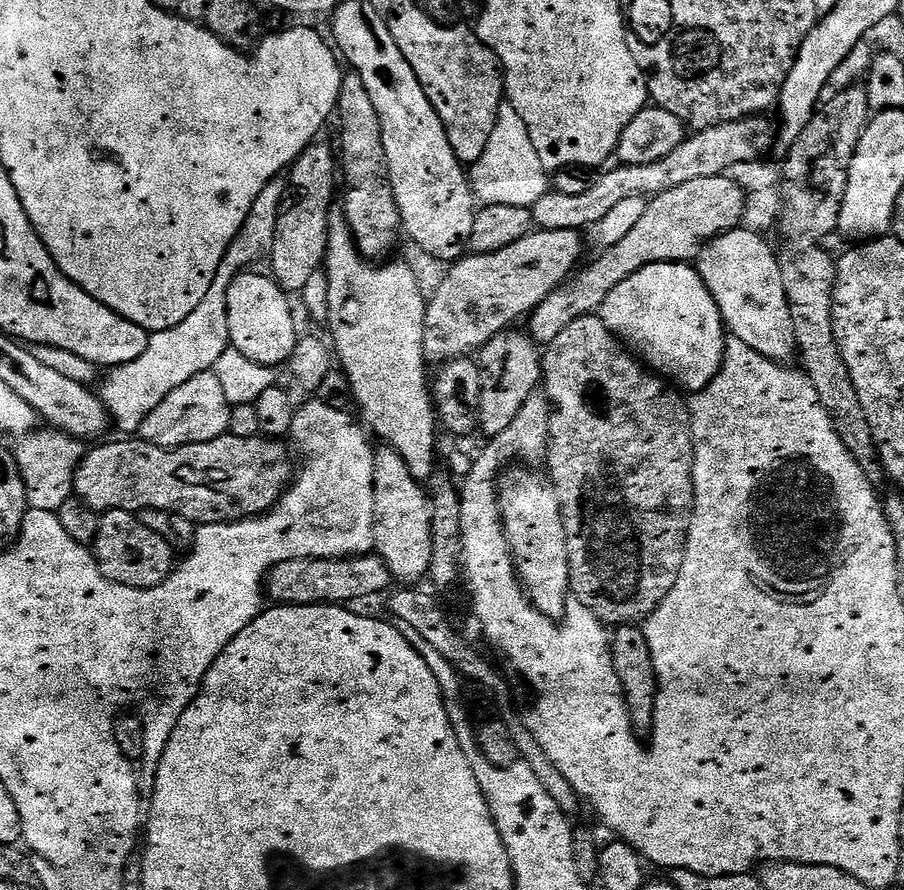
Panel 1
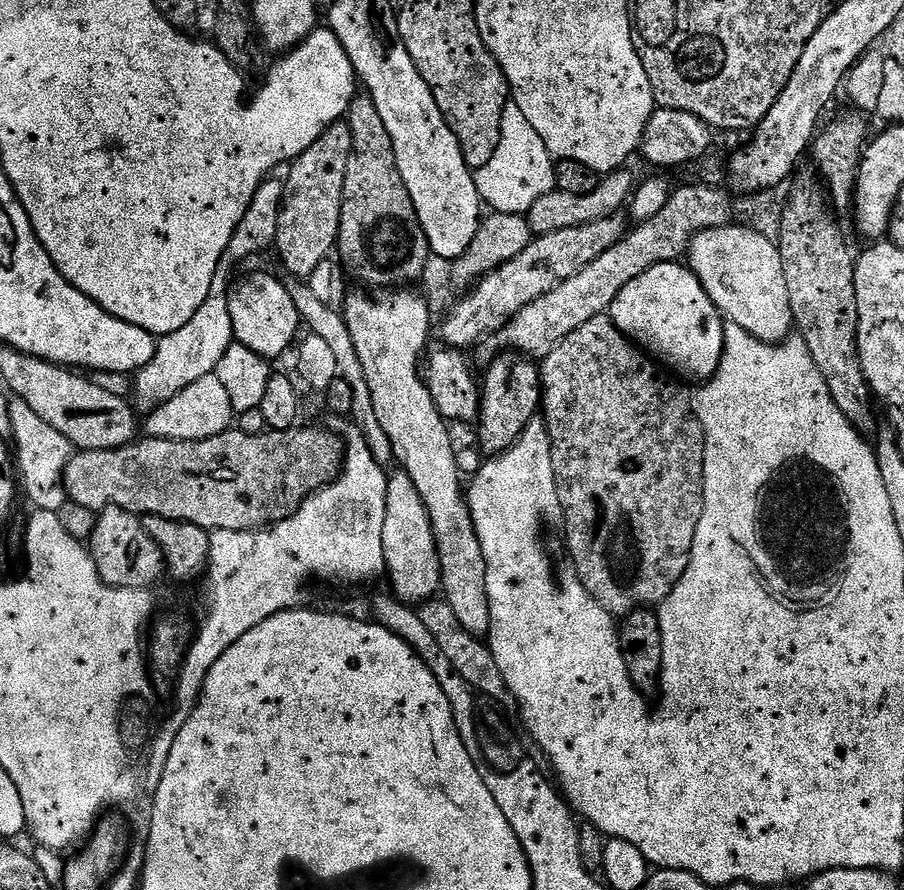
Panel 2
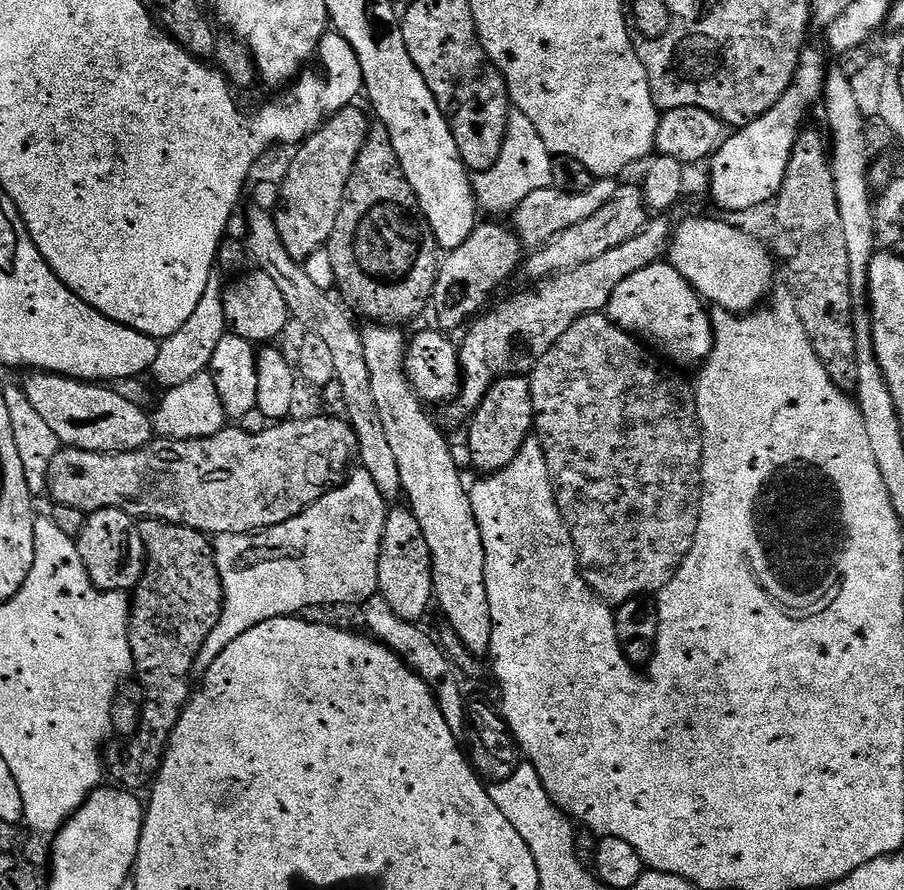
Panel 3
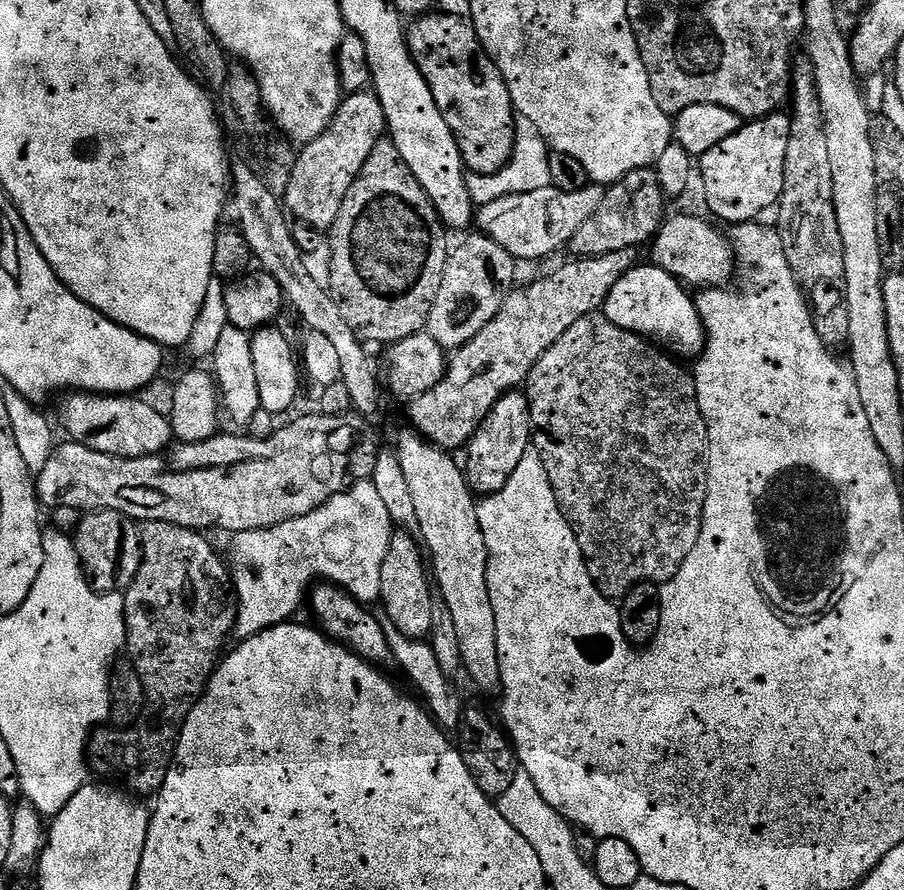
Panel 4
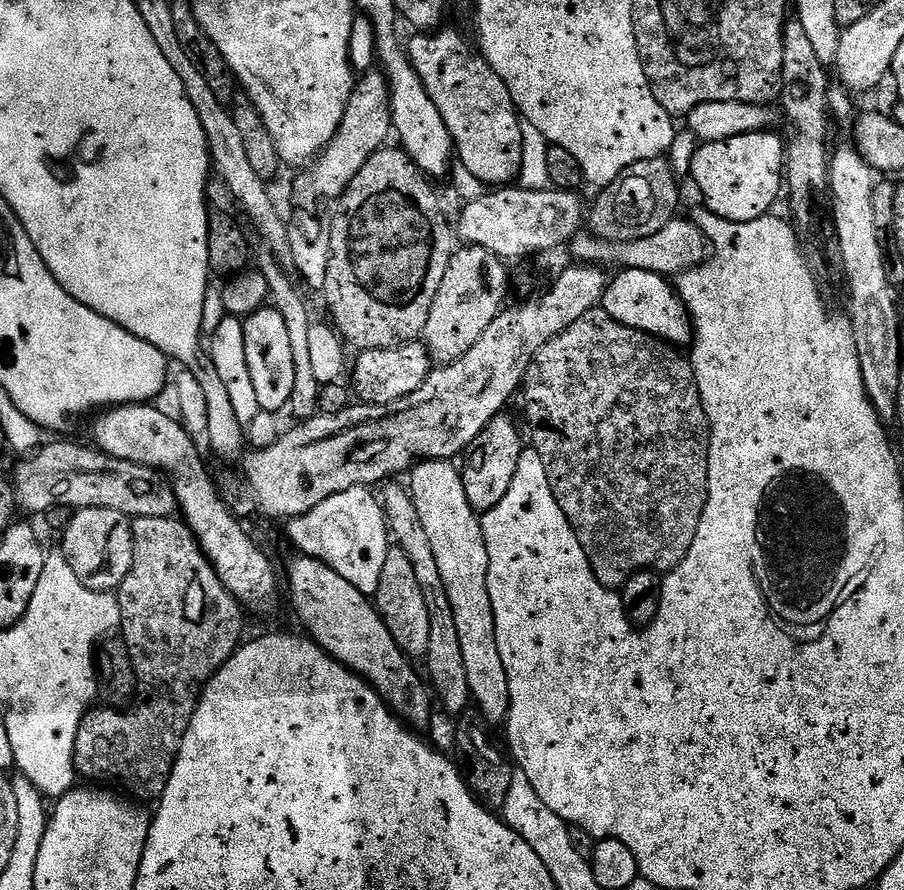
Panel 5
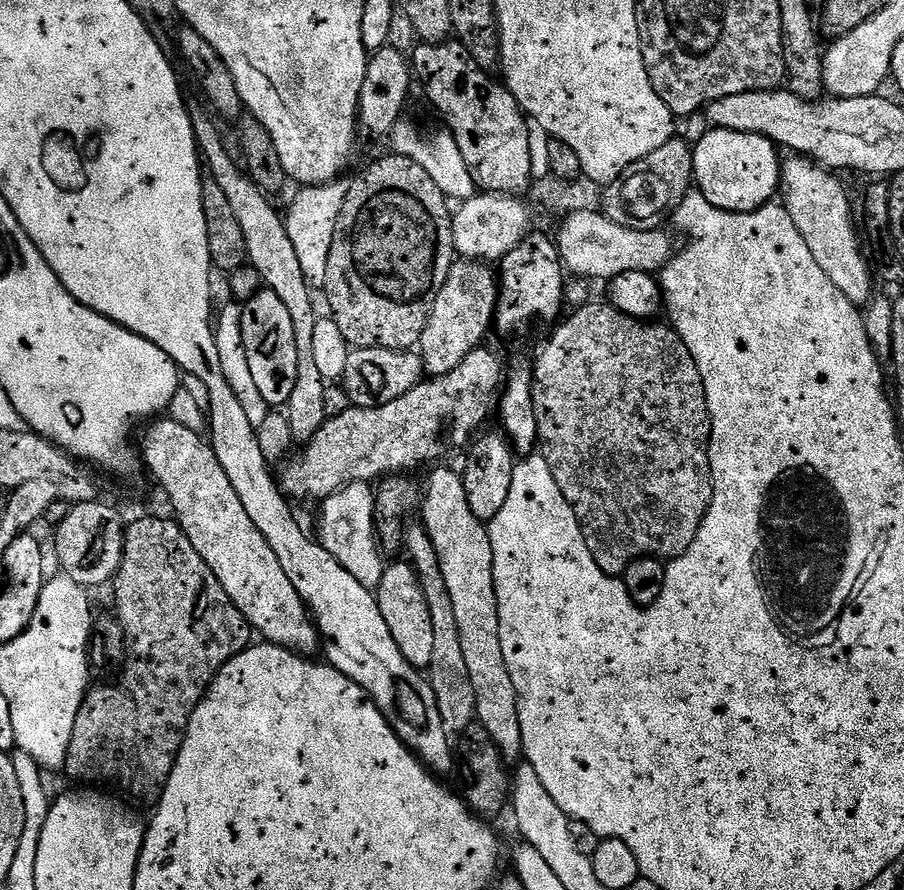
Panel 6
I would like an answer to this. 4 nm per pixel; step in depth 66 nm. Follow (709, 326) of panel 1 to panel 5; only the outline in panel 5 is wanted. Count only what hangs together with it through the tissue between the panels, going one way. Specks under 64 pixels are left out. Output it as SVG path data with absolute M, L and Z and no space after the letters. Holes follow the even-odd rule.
M624 268L617 272L620 273L609 279L602 301L603 310L610 314L610 318L622 322L622 326L630 326L660 340L667 340L673 346L691 345L694 339L692 318L669 277L637 268Z

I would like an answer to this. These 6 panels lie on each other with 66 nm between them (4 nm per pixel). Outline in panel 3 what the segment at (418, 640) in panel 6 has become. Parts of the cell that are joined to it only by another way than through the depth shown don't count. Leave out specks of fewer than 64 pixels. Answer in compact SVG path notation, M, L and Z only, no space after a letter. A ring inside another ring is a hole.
M393 507L386 518L380 547L378 592L389 602L398 618L420 622L427 614L428 607L433 607L434 604L432 554L427 536L415 513L404 508Z

